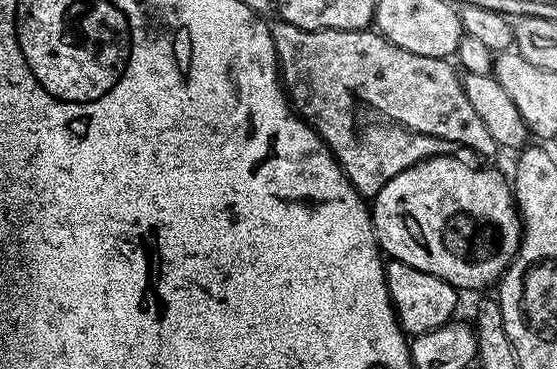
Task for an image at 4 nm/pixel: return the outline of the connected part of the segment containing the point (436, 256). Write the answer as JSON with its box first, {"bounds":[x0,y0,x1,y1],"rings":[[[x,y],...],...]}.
{"bounds":[371,155,521,292],"rings":[[[453,155],[431,157],[429,160],[424,160],[403,170],[398,176],[392,177],[371,199],[371,214],[373,216],[373,231],[377,234],[377,245],[390,260],[398,259],[415,269],[423,269],[423,273],[431,273],[462,292],[477,291],[480,287],[487,286],[488,283],[496,284],[508,269],[509,262],[517,256],[517,250],[521,244],[521,217],[517,214],[517,203],[513,199],[510,180],[506,176],[504,179],[497,171],[488,171],[485,165],[468,168]]]}

